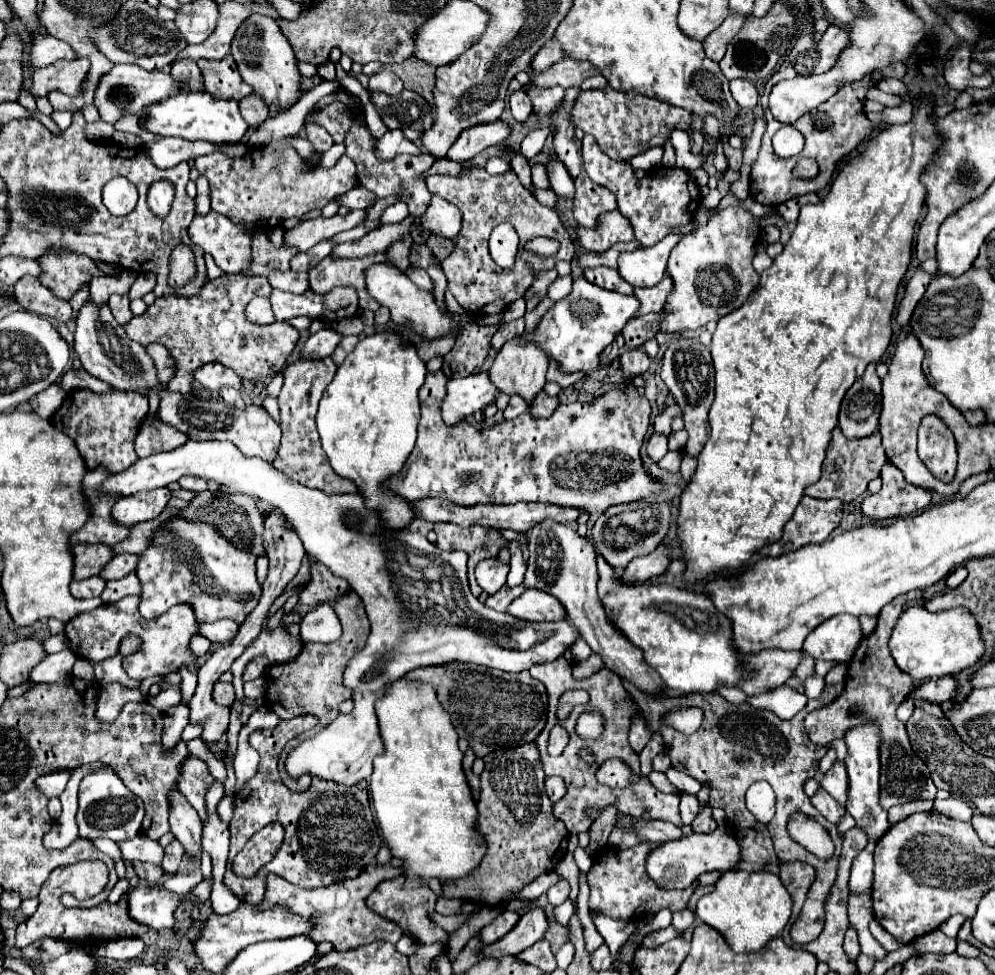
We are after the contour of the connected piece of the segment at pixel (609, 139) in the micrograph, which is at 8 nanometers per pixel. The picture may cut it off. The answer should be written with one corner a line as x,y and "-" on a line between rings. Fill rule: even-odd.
610,87
584,91
576,99
570,121
582,129
584,133
590,133
598,147
616,161
630,161
640,151
662,147
674,129
690,129
692,113
674,105
664,105
662,101
644,97
640,93
626,93
626,91
614,91

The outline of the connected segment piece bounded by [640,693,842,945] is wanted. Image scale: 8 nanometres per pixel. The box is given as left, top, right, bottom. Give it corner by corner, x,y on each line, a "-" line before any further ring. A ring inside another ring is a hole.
640,693
640,707
646,705
646,707
642,707
642,711
646,717
648,729
652,729
652,733
658,733
658,701
682,701
684,707
700,707
704,711
704,721
694,735
684,735
670,725
662,725
660,735
664,739
664,745
668,745
668,755
672,757
672,767
694,777
698,783
708,785
710,787
710,805
724,809
730,821
742,823
742,829
736,831
740,847
742,847
742,859
744,859
744,861
740,861
738,869
762,871
764,861
774,861
778,858
781,863
804,861
816,869
818,881
815,879
812,889
809,889
804,907
790,929
790,937
794,943
806,945
806,943
814,941
822,933
822,927
824,927
824,897
828,897
828,889
832,887
832,881
836,877
836,865
838,865
838,855
840,855
840,845
842,845
842,839
838,837
838,829
834,825
828,825
828,821
824,821
824,817
812,807
810,797
804,793
804,783
816,775
818,763
826,755
826,747
814,745
812,741
806,739
806,735
804,735
804,743
798,745
790,735
792,721
782,721
772,711
754,709
746,703
732,705
716,693
704,693
704,695
696,693
696,695
688,695
688,697
680,697
680,699
648,697
646,693
-
736,757
752,757
752,761
738,763
-
762,779
768,781
776,793
776,815
767,825
774,847
766,847
766,841
760,841
762,839
758,833
760,829
752,827
752,815
744,805
746,789
752,783
762,781
-
794,813
804,813
806,817
818,821
820,825
824,825
828,829
828,833
834,841
834,847
836,847
834,855
830,859
826,859
826,861
818,859
816,855
806,851
800,843
794,843
794,839
790,839
790,835
786,831
786,821

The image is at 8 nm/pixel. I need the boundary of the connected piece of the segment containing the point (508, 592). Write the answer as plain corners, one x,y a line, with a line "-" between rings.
518,585
518,587
502,587
500,591
496,591
494,595
490,595
490,597
486,599
486,607
494,609
494,611
506,611
506,607
508,607
516,597
520,597
522,591
524,591
522,585

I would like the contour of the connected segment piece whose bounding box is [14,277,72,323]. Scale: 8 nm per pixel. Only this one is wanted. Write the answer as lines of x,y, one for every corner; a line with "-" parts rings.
22,277
14,285
14,297
30,313
44,315
44,317
54,317
60,323
70,321
72,307
66,301
60,301
58,297
52,297
52,293
48,293
48,289
44,289
40,285
38,277

